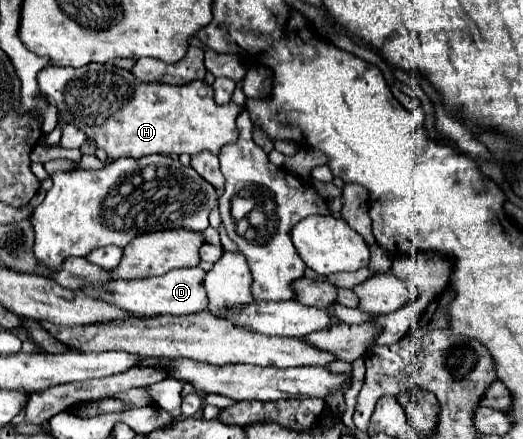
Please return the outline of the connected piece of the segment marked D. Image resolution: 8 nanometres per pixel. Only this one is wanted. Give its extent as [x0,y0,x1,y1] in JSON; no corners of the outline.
[80,267,208,317]

